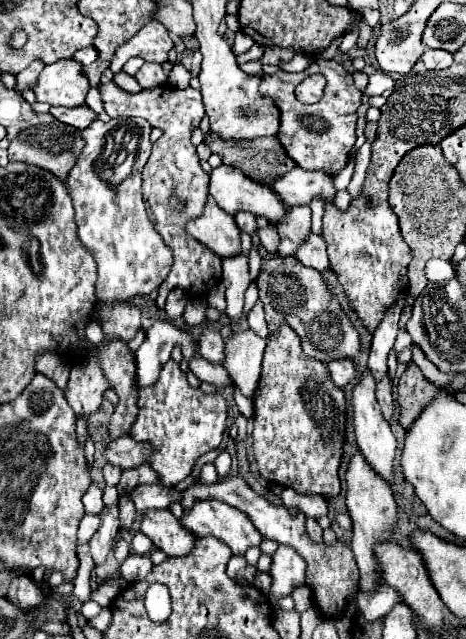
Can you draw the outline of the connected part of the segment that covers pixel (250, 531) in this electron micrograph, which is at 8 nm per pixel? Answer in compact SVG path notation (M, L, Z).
M196 501L192 509L186 509L180 523L186 523L186 529L196 537L216 537L232 547L234 555L244 555L248 547L258 547L262 535L250 523L246 513L216 501Z

